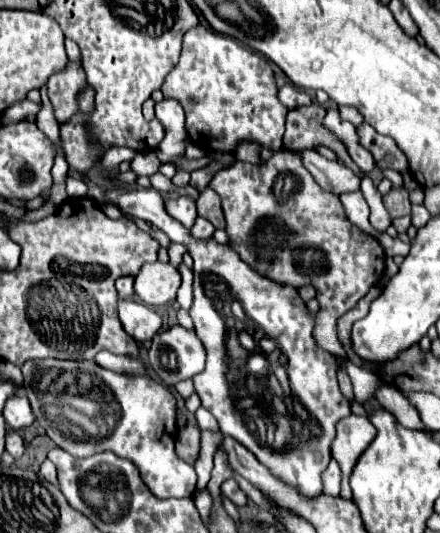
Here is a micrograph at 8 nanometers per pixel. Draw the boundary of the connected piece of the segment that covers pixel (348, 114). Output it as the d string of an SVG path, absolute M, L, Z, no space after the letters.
M341 106L339 108L339 112L343 114L343 118L345 120L349 120L351 124L355 124L355 126L361 126L363 124L363 116L359 114L359 110L357 108L353 108L353 106Z

